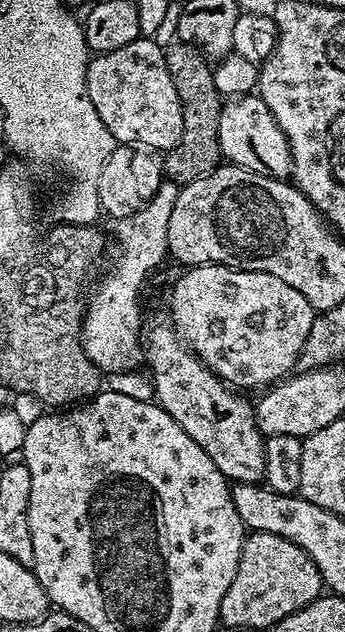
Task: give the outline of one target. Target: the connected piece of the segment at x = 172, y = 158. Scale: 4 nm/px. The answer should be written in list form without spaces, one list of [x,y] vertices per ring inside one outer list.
[[[167,42],[164,50],[168,73],[172,73],[172,85],[176,85],[180,97],[184,129],[173,151],[165,156],[165,174],[174,181],[189,181],[216,170],[223,162],[218,130],[224,99],[214,87],[214,67],[211,60],[191,43],[173,42]]]

